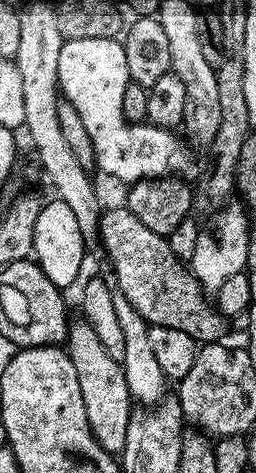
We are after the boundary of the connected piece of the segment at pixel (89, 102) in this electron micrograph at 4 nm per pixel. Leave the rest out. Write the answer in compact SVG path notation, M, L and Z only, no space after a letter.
M117 38L63 42L58 62L60 93L75 104L83 125L87 127L96 169L124 184L168 175L170 169L179 164L177 152L181 146L173 130L134 124L123 116L123 88L128 82L125 47Z

